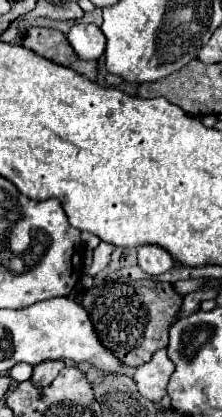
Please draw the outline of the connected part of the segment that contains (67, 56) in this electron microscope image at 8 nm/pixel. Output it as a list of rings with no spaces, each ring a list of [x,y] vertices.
[[[29,28],[21,46],[37,52],[39,56],[53,60],[61,66],[69,66],[79,74],[85,74],[89,80],[97,80],[97,60],[81,60],[73,52],[65,34],[51,28]]]

